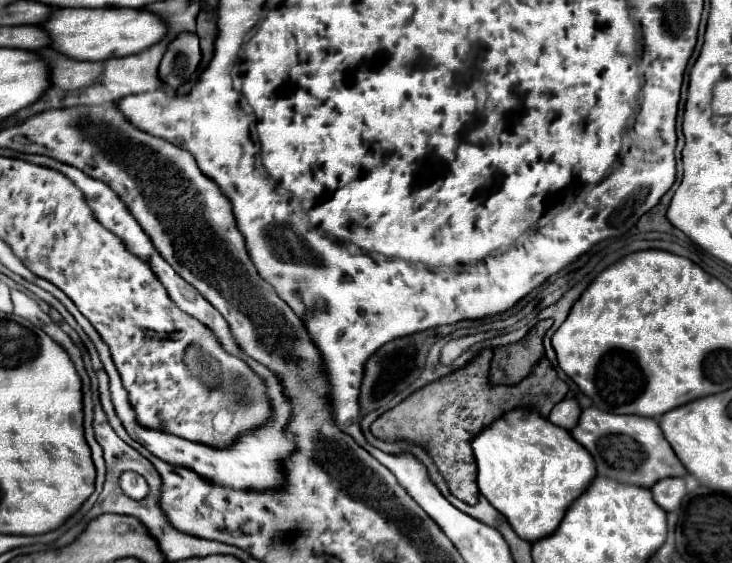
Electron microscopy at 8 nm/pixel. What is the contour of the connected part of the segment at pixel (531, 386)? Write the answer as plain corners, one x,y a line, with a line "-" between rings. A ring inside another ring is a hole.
491,349
479,351
469,365
433,381
425,387
417,389
409,397
405,397
399,405
379,415
379,419
371,425
375,437
385,441
399,441
399,439
413,439
417,445
425,447
425,451
433,457
435,465
439,467
441,475
445,477
451,493
475,505
479,497
477,489
477,463
471,451
471,439
487,427
491,421
501,417
505,411
513,407
533,407
543,417
551,413
551,409
565,397
567,383
557,377
551,361
543,357
529,377
525,377
519,385
489,385
489,361

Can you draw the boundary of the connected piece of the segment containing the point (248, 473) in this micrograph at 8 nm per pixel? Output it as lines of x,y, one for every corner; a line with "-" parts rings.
69,303
65,305
67,311
75,317
75,321
81,325
81,329
89,335
89,339
93,341
93,345
97,347
99,351
99,357
101,357
101,363
109,375
109,391
111,391
111,401
115,405
115,413
117,417
121,419
123,427
127,429
127,433
139,441
143,447
147,447
153,455
165,459
167,463
175,463
175,465
185,465
189,469
193,469
195,473
201,473
205,479
217,483
217,485
229,485
229,487
235,487
235,489
269,489
269,485
275,485
277,481
281,481
281,473
277,473
277,465
281,465
281,457
287,457
291,451
293,451
293,441
291,437
285,433
285,423
287,423
287,417
289,417
289,403
285,401
285,395
281,393
281,385
277,381
277,377
273,373
269,373
269,369
263,369
263,365
249,365
253,373
257,373
265,387
267,387
267,397
269,397
269,405
271,405
271,421
263,427
263,433
261,435
253,435
253,443
249,443
245,439
245,433
239,433
241,441
239,441
239,447
209,447
205,443
197,443
197,441
187,441
187,439
181,439
177,435
169,435
165,431
153,431
153,429
145,429
141,425
137,425
137,419
135,419
135,411
127,399
127,391
121,383
121,377
115,369
115,363
111,359
111,353
109,353
109,347
105,345
105,341
99,337
99,333
93,329
93,325
79,313
79,309
75,307
75,303

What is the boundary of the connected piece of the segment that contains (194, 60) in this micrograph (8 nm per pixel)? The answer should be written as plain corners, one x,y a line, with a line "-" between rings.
181,33
163,55
159,65
159,77
173,89
181,89
187,81
193,79
201,63
199,37
193,33

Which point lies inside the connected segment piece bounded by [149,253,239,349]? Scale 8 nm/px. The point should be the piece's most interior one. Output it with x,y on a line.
190,302

